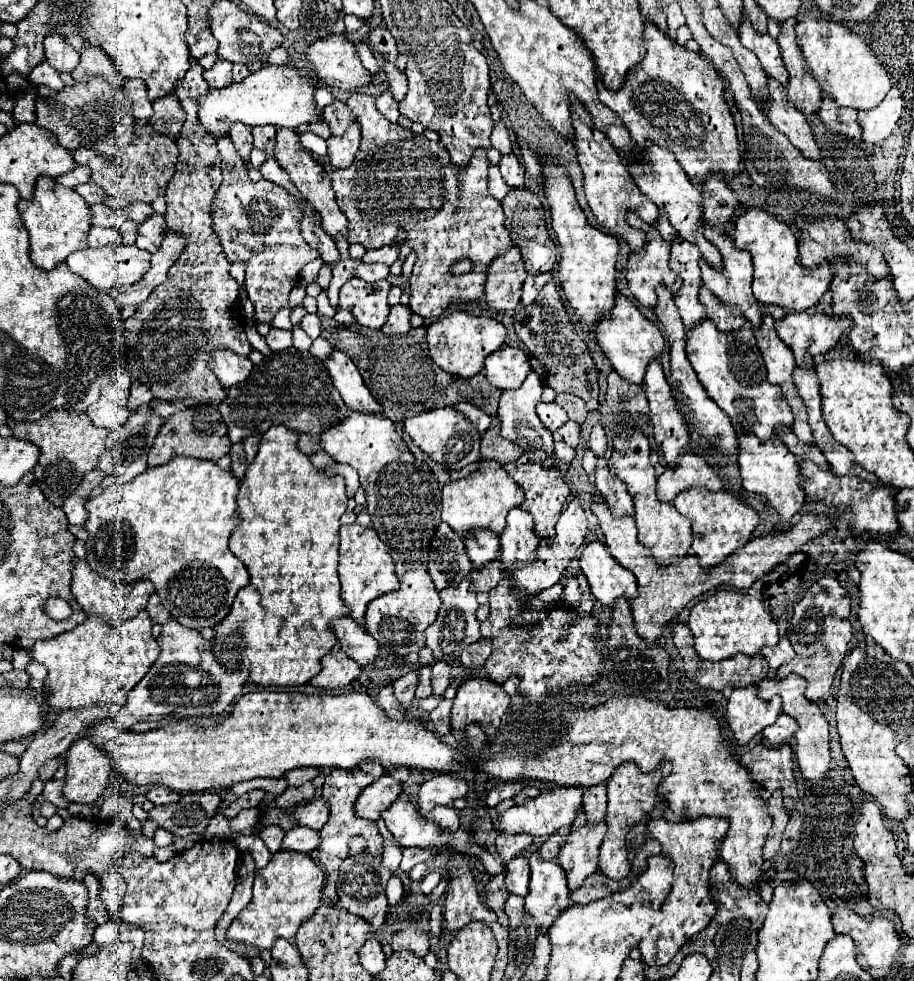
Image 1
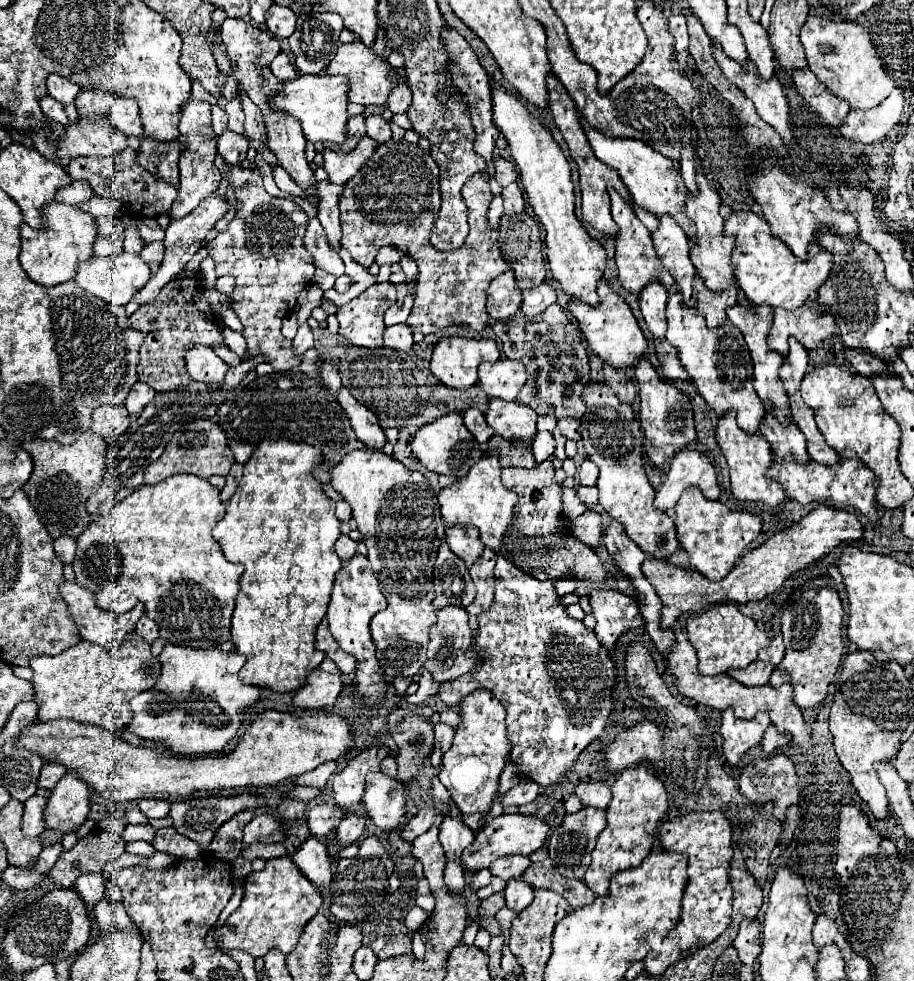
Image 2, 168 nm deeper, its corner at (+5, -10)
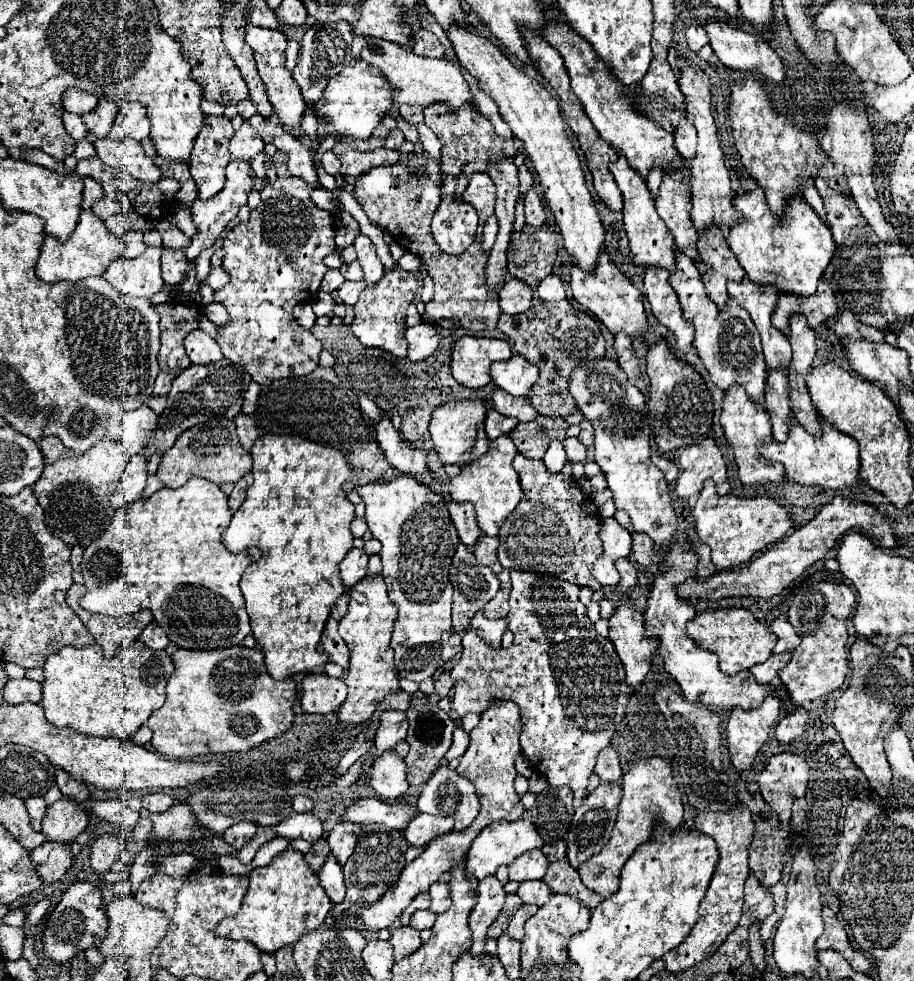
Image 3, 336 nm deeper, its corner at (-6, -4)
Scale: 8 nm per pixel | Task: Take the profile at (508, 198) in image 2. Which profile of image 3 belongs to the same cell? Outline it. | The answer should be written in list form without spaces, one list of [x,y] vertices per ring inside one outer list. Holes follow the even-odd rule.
[[[531,188],[531,190],[525,194],[525,220],[527,220],[527,224],[531,224],[531,226],[541,226],[541,224],[545,224],[545,220],[547,220],[545,208],[543,208],[543,200],[541,200],[541,196],[537,194],[535,188]]]

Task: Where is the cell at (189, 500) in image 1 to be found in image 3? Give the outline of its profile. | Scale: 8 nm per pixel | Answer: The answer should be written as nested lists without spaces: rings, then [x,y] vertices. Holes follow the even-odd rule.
[[[191,476],[179,488],[161,488],[145,500],[131,502],[113,516],[103,536],[85,548],[81,574],[87,594],[81,606],[115,618],[149,608],[179,648],[239,646],[251,632],[239,580],[261,552],[252,547],[233,554],[223,546],[221,536],[231,516],[223,490],[199,476]]]

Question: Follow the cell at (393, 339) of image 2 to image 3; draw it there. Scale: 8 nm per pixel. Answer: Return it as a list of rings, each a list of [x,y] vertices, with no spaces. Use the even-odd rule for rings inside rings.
[[[417,324],[407,328],[405,338],[409,342],[407,358],[411,358],[413,362],[421,362],[429,358],[439,344],[439,336],[431,324]]]

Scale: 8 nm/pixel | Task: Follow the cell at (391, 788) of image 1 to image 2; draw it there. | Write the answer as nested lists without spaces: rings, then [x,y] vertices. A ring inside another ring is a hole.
[[[354,812],[348,818],[344,818],[344,822],[340,822],[334,840],[338,842],[338,846],[350,846],[364,836],[364,830],[366,830],[366,816],[362,812]]]

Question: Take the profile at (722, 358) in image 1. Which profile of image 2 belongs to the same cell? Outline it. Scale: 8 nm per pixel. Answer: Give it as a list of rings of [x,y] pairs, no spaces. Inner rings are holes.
[[[676,284],[668,288],[666,320],[668,320],[666,340],[674,348],[678,348],[678,358],[686,368],[690,380],[702,394],[702,398],[710,404],[710,408],[718,416],[736,408],[738,426],[748,434],[756,434],[766,414],[766,408],[752,386],[752,360],[740,330],[736,330],[736,326],[732,326],[730,322],[710,330],[704,322],[704,314],[698,308],[690,308],[682,302],[682,294]]]

